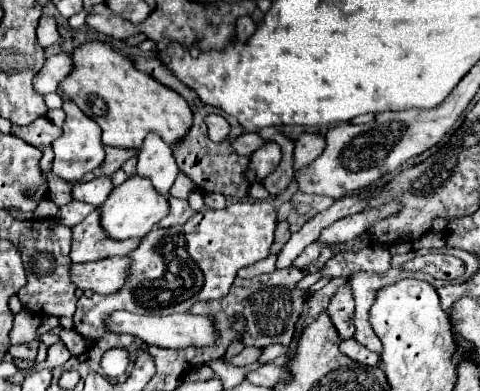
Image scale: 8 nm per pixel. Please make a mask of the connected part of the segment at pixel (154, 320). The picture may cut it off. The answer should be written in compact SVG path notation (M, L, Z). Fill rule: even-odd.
M116 311L106 319L106 327L112 333L130 333L140 337L146 345L156 345L166 349L212 347L216 343L214 323L204 315L192 315L192 313L172 313L166 317L160 317L160 315L134 315L128 311Z

